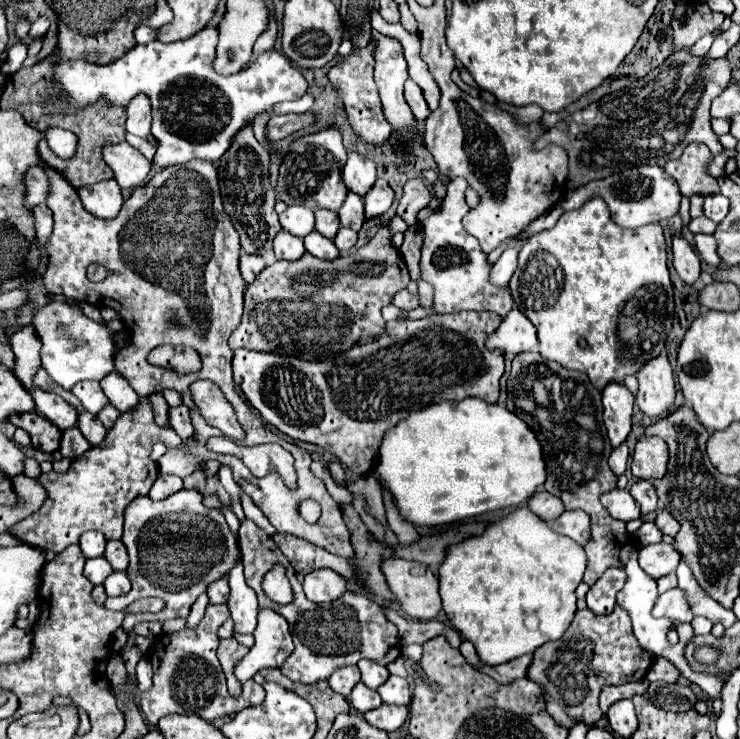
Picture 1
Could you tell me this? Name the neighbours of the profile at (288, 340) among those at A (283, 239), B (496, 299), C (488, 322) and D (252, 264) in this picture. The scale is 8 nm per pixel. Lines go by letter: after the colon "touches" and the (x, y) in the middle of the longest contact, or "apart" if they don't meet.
A: touches (292, 260)
B: touches (381, 312)
C: touches (313, 360)
D: touches (257, 274)

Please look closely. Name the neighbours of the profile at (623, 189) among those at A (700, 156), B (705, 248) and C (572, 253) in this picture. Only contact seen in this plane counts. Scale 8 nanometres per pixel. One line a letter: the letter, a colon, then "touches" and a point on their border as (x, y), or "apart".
A: touches (674, 178)
B: apart
C: touches (611, 214)

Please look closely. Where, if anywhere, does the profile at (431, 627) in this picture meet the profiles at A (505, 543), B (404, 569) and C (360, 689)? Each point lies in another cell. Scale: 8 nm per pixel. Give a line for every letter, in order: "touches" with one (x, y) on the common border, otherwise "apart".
A: touches (454, 628)
B: touches (413, 618)
C: apart

